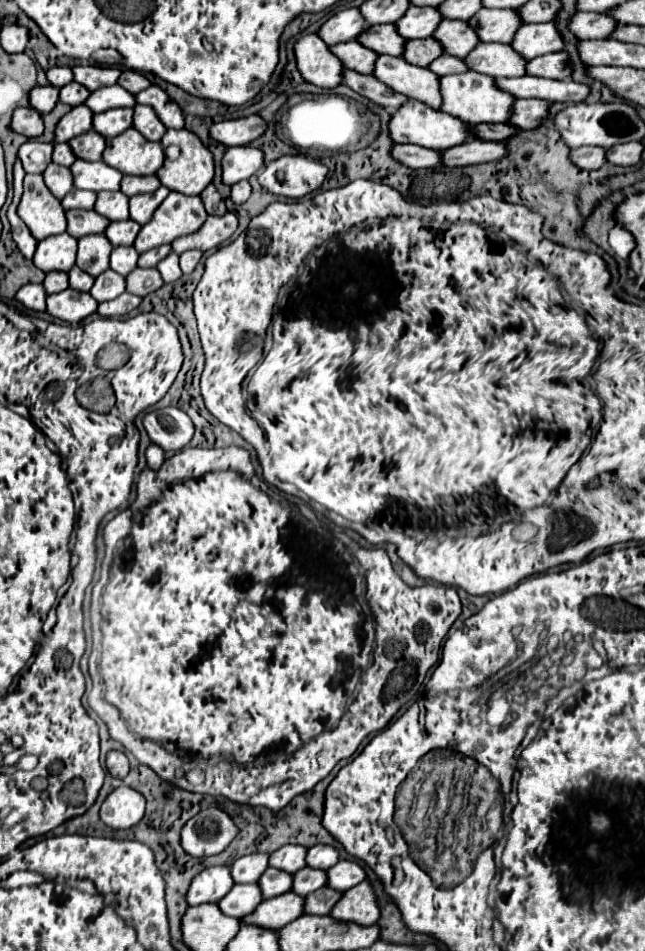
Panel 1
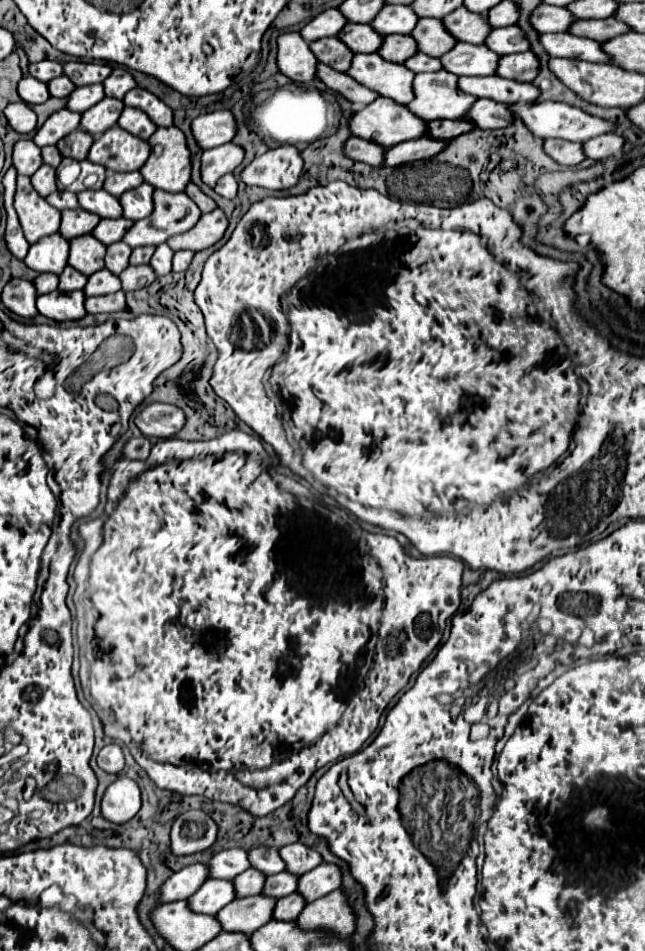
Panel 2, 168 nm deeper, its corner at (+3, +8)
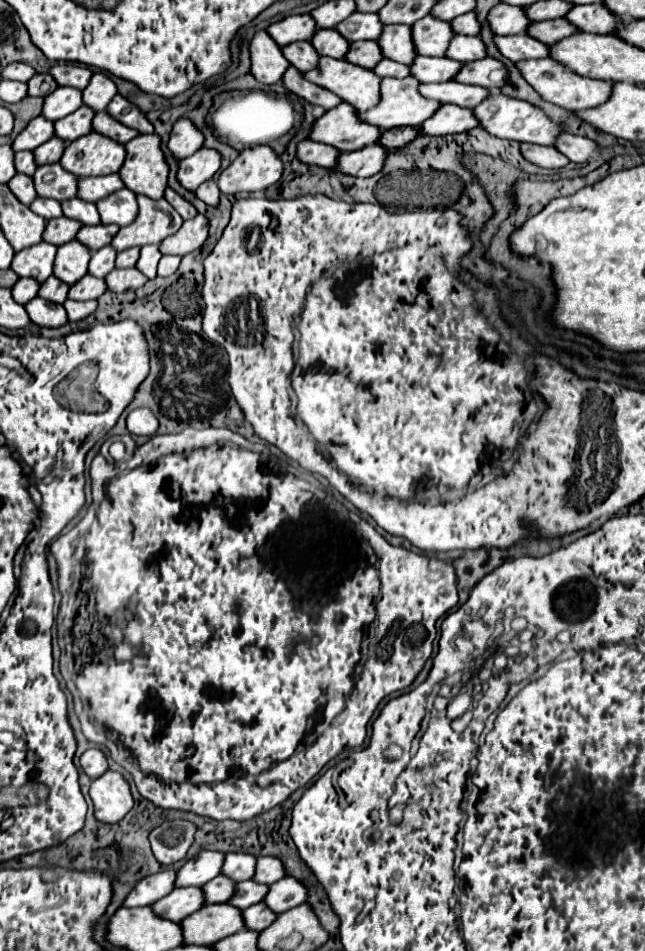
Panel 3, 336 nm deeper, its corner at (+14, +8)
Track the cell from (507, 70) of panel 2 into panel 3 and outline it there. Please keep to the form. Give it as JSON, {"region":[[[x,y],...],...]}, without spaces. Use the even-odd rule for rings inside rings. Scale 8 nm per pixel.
{"region":[[[482,58],[464,64],[464,70],[460,70],[460,74],[456,74],[452,80],[484,88],[502,88],[506,84],[506,68],[494,58]]]}

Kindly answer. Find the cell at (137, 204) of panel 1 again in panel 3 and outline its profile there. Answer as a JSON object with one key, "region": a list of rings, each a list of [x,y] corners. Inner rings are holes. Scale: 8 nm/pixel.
{"region":[[[122,188],[108,198],[96,202],[96,208],[100,212],[102,224],[118,224],[126,226],[134,222],[138,214],[138,204],[136,204],[136,194],[130,192],[128,188]]]}

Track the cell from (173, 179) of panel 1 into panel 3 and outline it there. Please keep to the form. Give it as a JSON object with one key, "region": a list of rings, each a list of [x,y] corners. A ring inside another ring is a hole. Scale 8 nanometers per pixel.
{"region":[[[140,134],[124,148],[126,162],[118,174],[126,188],[134,194],[160,200],[168,180],[168,164],[160,150],[160,138],[156,134]]]}

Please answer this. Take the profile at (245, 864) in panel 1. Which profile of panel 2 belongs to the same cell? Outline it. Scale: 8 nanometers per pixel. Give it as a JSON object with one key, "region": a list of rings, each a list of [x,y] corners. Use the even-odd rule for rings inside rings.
{"region":[[[239,848],[221,850],[209,860],[209,876],[211,878],[233,880],[243,870],[249,870],[249,868],[251,868],[251,862],[247,860],[247,850],[239,850]]]}

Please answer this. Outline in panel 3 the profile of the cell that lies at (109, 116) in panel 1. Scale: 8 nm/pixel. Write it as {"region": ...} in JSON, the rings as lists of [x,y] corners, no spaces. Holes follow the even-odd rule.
{"region":[[[80,106],[70,116],[54,122],[56,136],[62,138],[64,142],[72,142],[80,136],[86,136],[88,132],[92,132],[92,118],[94,118],[94,110],[90,110],[88,106]]]}

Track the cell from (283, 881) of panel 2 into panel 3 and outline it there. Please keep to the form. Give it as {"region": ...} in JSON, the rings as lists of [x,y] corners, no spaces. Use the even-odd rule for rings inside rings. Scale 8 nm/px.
{"region":[[[238,882],[236,884],[236,894],[232,894],[232,898],[228,902],[232,902],[232,906],[240,908],[240,910],[246,910],[248,906],[256,904],[256,902],[262,902],[264,894],[268,892],[268,886],[262,886],[262,884],[256,884],[256,882]]]}

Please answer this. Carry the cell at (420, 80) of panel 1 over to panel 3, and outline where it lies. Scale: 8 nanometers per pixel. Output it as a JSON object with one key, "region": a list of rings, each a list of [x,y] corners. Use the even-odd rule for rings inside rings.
{"region":[[[320,58],[316,70],[310,70],[304,78],[332,90],[358,112],[370,110],[380,100],[380,78],[372,70],[354,66],[346,60]]]}

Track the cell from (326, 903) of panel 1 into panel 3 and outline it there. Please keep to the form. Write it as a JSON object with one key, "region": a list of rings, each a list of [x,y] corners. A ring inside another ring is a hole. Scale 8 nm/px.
{"region":[[[258,902],[256,906],[242,910],[242,914],[244,914],[244,928],[254,930],[254,932],[262,932],[276,918],[276,914],[272,910],[268,910],[268,906],[264,902]]]}

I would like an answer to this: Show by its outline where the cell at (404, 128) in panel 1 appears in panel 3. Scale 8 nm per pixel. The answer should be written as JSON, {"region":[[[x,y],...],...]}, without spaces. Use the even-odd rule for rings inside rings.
{"region":[[[342,102],[340,106],[328,110],[324,116],[314,120],[308,138],[334,146],[340,152],[352,152],[376,144],[380,134],[380,128],[360,122],[356,110],[350,104]]]}

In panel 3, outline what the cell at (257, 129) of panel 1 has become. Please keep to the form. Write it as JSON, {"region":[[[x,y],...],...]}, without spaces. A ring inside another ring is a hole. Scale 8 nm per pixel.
{"region":[[[180,118],[172,132],[170,132],[170,140],[168,140],[168,150],[172,152],[172,156],[176,160],[184,160],[188,158],[192,152],[200,150],[204,144],[204,136],[198,128],[194,128],[194,124],[186,118]]]}

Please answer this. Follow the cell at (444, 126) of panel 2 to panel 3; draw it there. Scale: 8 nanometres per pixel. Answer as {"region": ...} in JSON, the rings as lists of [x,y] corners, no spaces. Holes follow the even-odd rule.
{"region":[[[412,126],[384,130],[384,134],[380,136],[380,146],[386,146],[386,150],[398,150],[398,148],[404,148],[416,136],[418,136],[418,128],[412,128]]]}

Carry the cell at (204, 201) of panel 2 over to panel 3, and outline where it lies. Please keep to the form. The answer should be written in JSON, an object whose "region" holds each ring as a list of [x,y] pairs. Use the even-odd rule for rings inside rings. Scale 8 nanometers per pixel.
{"region":[[[166,188],[164,198],[170,202],[170,206],[172,206],[184,220],[190,220],[190,218],[194,218],[194,216],[198,214],[196,208],[194,208],[190,202],[186,202],[182,196],[178,196],[172,188]]]}

